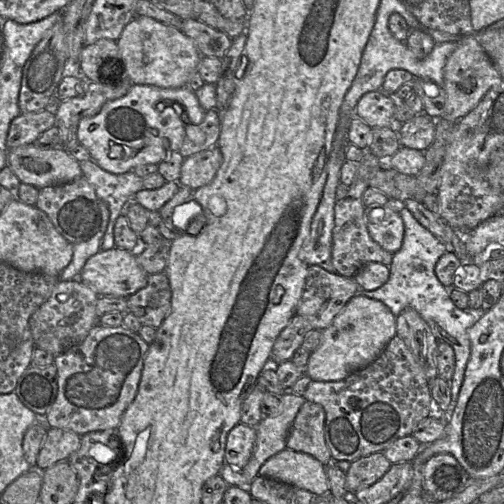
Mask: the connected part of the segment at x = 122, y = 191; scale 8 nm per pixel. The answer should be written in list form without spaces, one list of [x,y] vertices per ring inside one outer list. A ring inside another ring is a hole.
[[[92,159],[80,161],[83,177],[93,186],[97,197],[107,203],[109,222],[105,231],[101,250],[115,247],[114,226],[117,218],[123,214],[127,203],[133,201],[135,194],[144,189],[143,178],[133,171],[113,174],[102,169]]]

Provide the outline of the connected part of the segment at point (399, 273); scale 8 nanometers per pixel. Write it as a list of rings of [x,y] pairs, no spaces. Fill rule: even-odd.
[[[392,204],[397,208],[404,224],[404,237],[401,248],[392,256],[388,281],[372,291],[360,291],[365,297],[379,300],[398,316],[404,309],[412,308],[427,322],[439,341],[452,346],[455,353],[455,372],[451,384],[451,408],[455,408],[464,382],[467,363],[471,355],[469,329],[485,311],[480,309],[461,310],[450,298],[450,289],[443,286],[435,274],[439,258],[449,251],[446,244],[436,238],[428,229],[420,225],[403,204]]]

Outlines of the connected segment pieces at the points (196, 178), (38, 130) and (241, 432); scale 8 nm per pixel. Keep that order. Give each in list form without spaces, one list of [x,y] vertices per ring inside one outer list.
[[[217,146],[195,153],[184,159],[178,180],[180,186],[196,190],[209,184],[222,163],[222,154]]]
[[[44,109],[36,112],[20,113],[9,127],[6,146],[9,149],[32,144],[45,130],[55,125],[55,114]]]
[[[237,424],[227,435],[224,459],[235,469],[243,469],[248,463],[256,441],[255,427]]]

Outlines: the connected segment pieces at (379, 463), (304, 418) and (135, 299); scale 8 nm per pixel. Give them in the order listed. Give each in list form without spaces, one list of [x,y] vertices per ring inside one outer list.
[[[375,452],[353,461],[345,474],[348,494],[354,494],[356,491],[376,483],[391,465],[383,452]]]
[[[305,400],[289,430],[286,448],[311,455],[323,465],[332,464],[332,456],[324,438],[324,424],[323,407]]]
[[[164,272],[149,275],[144,288],[127,297],[128,311],[137,317],[143,326],[157,329],[171,310],[171,287],[169,279]]]

